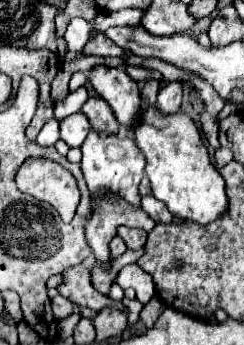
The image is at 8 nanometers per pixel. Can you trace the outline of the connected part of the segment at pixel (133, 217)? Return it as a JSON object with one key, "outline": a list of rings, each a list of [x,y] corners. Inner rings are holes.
{"outline":[[[111,193],[91,195],[91,217],[85,225],[87,241],[97,261],[109,261],[109,241],[117,235],[119,225],[139,227],[147,233],[157,225],[141,207],[133,207]]]}

